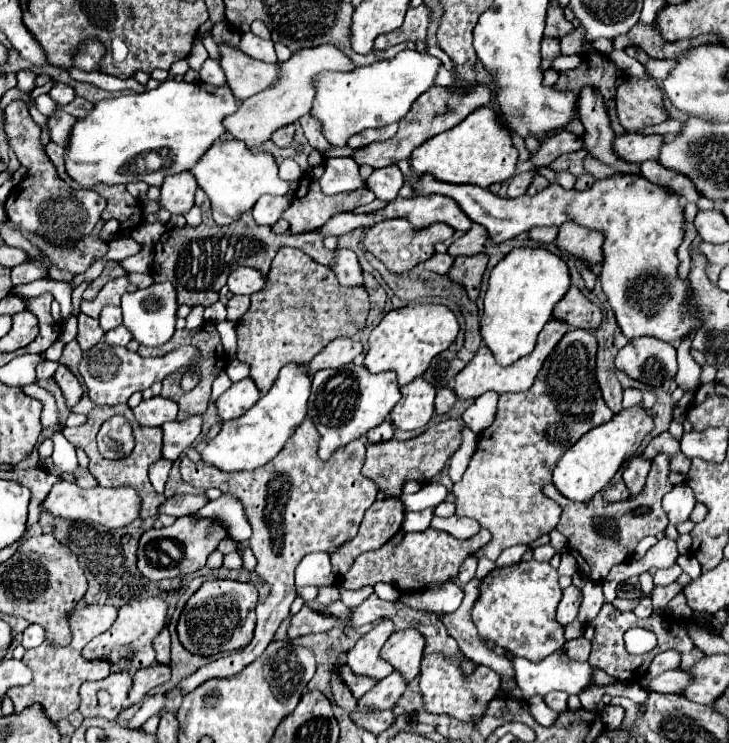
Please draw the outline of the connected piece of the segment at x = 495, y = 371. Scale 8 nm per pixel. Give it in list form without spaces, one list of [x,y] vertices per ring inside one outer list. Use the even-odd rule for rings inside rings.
[[[551,318],[549,320],[549,326],[545,326],[545,330],[541,330],[539,338],[537,338],[537,346],[533,350],[533,354],[527,354],[525,358],[519,358],[513,366],[497,366],[497,360],[493,358],[493,354],[489,354],[487,346],[481,344],[481,348],[475,352],[473,360],[457,374],[455,378],[455,394],[459,398],[477,398],[489,390],[495,390],[499,394],[503,392],[523,392],[523,390],[529,390],[537,372],[541,370],[545,358],[551,354],[551,350],[557,346],[557,342],[563,338],[565,332],[569,332],[569,324],[563,322],[563,320],[557,320],[557,318]]]

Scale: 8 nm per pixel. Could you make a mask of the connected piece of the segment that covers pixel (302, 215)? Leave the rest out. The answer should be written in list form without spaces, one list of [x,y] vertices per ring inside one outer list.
[[[313,150],[309,154],[309,168],[307,174],[301,178],[299,188],[293,196],[293,202],[289,206],[289,210],[285,210],[283,218],[291,224],[291,232],[311,232],[317,230],[319,226],[323,226],[333,214],[343,212],[343,210],[355,210],[361,204],[369,204],[371,200],[375,200],[375,194],[365,186],[361,190],[353,190],[353,192],[343,192],[343,194],[335,194],[335,196],[325,196],[319,188],[319,178],[323,174],[323,156],[317,154],[317,150]]]

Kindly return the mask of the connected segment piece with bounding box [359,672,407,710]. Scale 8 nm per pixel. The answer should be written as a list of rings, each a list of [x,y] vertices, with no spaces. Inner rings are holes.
[[[393,672],[387,678],[383,678],[381,682],[377,682],[377,686],[373,690],[369,690],[365,696],[359,698],[359,706],[361,708],[393,708],[399,700],[399,696],[405,692],[407,682],[405,678],[401,678],[401,674]]]

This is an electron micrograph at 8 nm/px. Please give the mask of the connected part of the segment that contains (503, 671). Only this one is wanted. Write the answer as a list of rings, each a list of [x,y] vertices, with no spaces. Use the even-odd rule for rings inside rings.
[[[473,578],[469,582],[469,592],[463,598],[461,608],[457,608],[453,614],[439,614],[439,618],[445,624],[447,632],[457,640],[463,654],[467,658],[471,658],[473,662],[495,670],[501,676],[501,688],[511,690],[515,686],[511,662],[505,656],[497,656],[495,652],[491,652],[487,648],[487,644],[477,636],[477,630],[475,630],[473,622],[469,620],[469,610],[473,606],[473,602],[477,600],[477,596],[479,596],[479,580]]]

